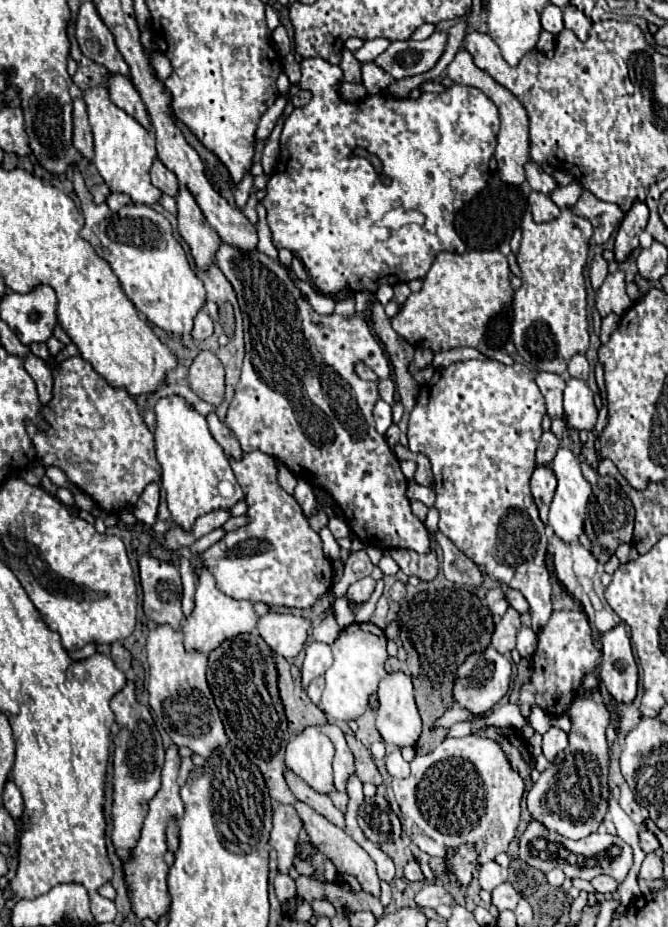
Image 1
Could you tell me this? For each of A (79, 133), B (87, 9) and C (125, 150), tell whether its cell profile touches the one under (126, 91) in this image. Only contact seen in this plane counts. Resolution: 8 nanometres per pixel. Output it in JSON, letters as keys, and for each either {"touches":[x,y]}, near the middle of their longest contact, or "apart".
{"A":"apart","B":{"touches":[121,74]},"C":{"touches":[124,110]}}

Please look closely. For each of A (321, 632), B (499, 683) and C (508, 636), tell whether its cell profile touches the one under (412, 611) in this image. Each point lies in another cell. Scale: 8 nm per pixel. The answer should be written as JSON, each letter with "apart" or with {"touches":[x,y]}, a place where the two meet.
{"A":"apart","B":{"touches":[457,669]},"C":{"touches":[492,633]}}

